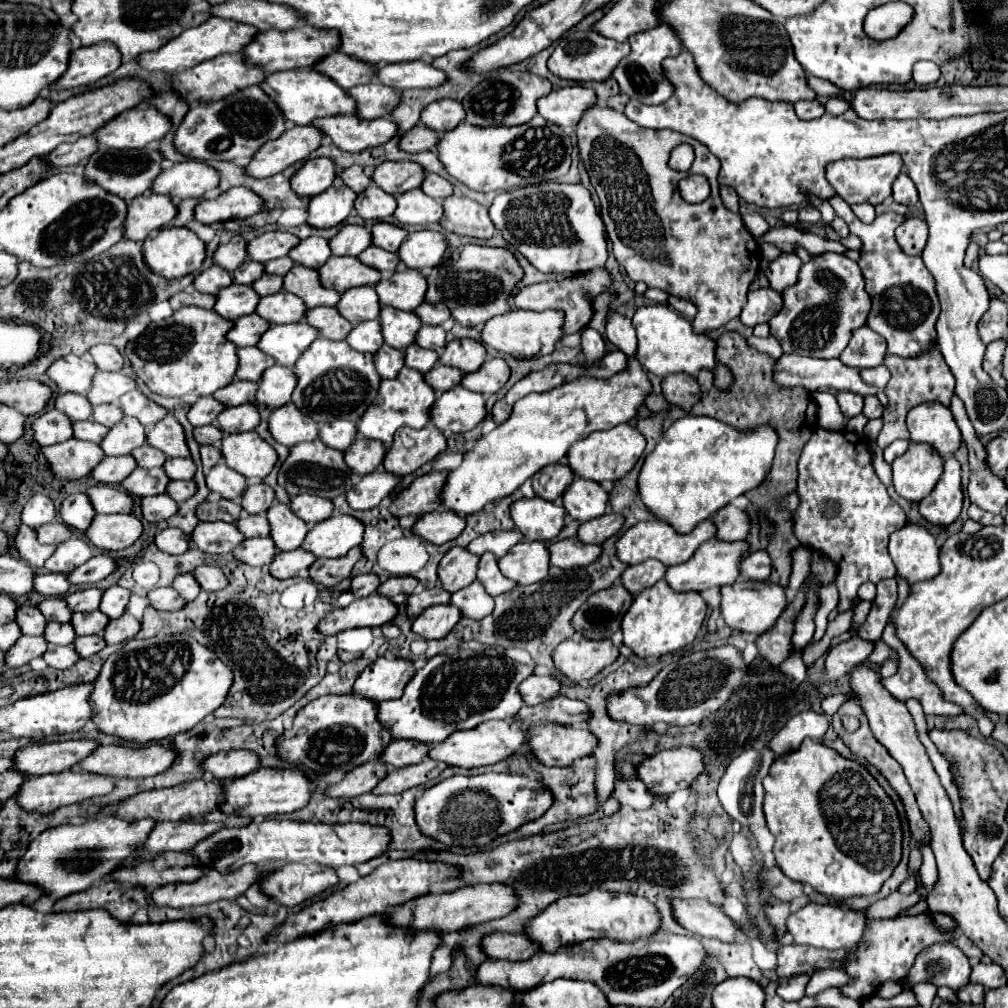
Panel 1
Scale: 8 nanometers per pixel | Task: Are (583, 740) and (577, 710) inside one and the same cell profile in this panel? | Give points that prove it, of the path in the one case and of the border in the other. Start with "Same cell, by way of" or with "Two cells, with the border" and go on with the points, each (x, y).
Two cells, with the border (526, 727), (535, 724), (549, 723), (565, 725), (566, 727), (573, 727), (574, 729), (589, 730)

